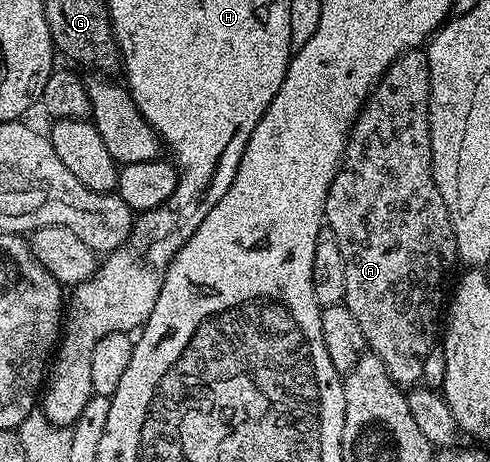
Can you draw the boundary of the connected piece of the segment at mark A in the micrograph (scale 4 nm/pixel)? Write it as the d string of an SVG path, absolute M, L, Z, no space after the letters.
M412 50L397 57L379 79L379 83L371 90L369 99L363 103L355 124L351 127L351 134L347 137L347 148L343 152L343 162L339 165L339 172L333 178L327 200L323 204L323 215L326 227L337 238L337 246L341 246L341 258L345 261L345 294L343 303L347 305L349 314L357 318L357 326L361 326L364 345L385 362L385 370L389 370L389 378L400 388L407 390L418 385L425 370L425 357L429 350L437 346L437 337L441 332L441 317L445 312L445 305L449 300L447 283L456 275L455 264L460 263L455 231L451 225L451 216L447 213L445 198L441 198L441 190L437 190L435 179L431 173L431 115L427 104L431 100L431 67L427 65L427 57L422 51Z

